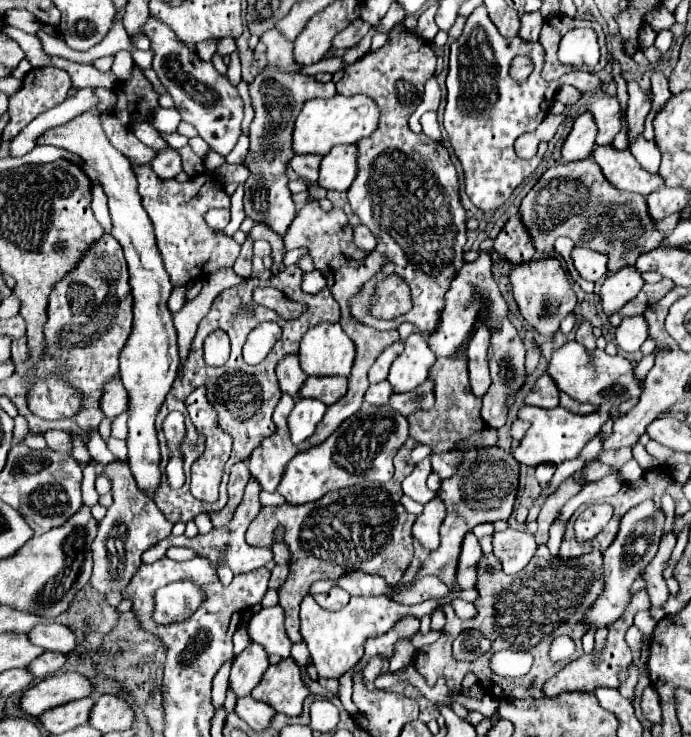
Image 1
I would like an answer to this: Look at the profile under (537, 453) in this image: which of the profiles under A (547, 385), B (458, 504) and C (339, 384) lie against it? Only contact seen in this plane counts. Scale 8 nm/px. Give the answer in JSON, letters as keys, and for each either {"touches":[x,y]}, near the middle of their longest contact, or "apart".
{"A":{"touches":[542,407]},"B":{"touches":[515,458]},"C":"apart"}

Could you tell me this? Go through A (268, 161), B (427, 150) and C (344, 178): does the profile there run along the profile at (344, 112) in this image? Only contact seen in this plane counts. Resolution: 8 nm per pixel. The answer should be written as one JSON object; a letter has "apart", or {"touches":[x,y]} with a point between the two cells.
{"A":{"touches":[299,114]},"B":{"touches":[376,106]},"C":{"touches":[338,145]}}

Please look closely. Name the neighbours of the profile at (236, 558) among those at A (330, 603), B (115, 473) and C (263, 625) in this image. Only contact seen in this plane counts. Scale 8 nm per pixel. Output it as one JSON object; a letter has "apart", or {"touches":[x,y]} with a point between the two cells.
{"A":"apart","B":{"touches":[151,547]},"C":"apart"}

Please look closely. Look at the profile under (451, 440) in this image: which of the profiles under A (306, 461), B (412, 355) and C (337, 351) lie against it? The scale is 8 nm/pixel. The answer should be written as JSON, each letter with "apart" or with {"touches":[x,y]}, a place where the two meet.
{"A":{"touches":[409,426]},"B":{"touches":[431,366]},"C":"apart"}

